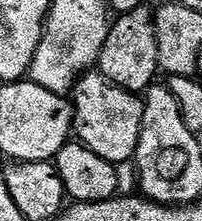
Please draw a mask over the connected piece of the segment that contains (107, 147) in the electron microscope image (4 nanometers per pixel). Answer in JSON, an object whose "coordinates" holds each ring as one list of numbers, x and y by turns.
{"coordinates":[[87,72,74,84,72,105,73,133,96,156,104,156,104,160,117,164,131,161,137,155,144,120,144,101,139,95,112,84,103,74]]}

